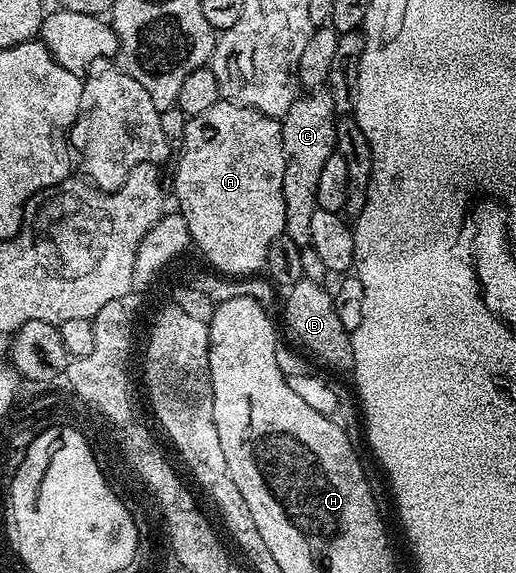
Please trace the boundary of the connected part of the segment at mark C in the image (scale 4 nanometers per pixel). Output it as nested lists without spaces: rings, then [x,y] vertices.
[[[311,90],[300,95],[289,106],[281,118],[283,126],[283,149],[287,165],[283,179],[283,197],[285,198],[285,226],[283,231],[297,247],[306,248],[311,243],[309,234],[311,220],[315,213],[315,191],[317,181],[321,179],[321,166],[337,151],[335,143],[335,121],[337,113],[330,91]]]

